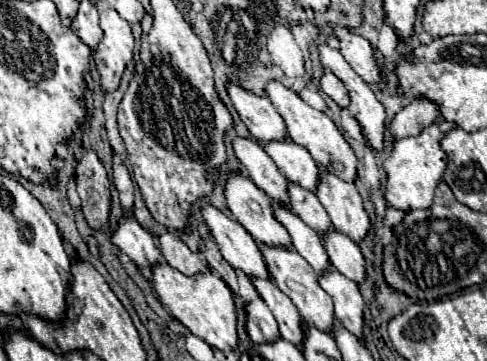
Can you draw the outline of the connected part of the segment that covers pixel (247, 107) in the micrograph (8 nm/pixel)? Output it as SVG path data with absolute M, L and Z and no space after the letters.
M228 84L228 94L250 134L260 142L288 138L286 124L266 96L254 96L236 84Z

